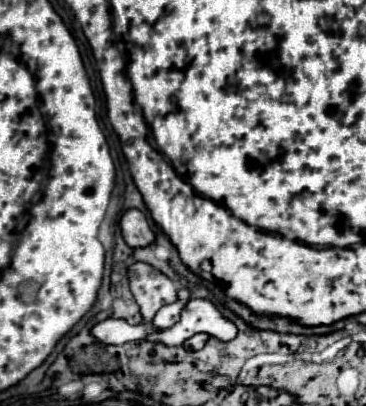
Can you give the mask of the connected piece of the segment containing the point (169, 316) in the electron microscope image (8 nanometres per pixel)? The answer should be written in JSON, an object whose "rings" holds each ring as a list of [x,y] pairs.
{"rings":[[[179,289],[179,293],[177,293],[177,299],[173,301],[173,303],[169,303],[169,305],[163,305],[159,311],[157,311],[157,315],[155,315],[155,319],[153,319],[153,323],[155,323],[155,327],[159,327],[159,329],[167,329],[167,327],[173,327],[177,321],[179,321],[179,315],[181,315],[181,311],[183,311],[183,307],[187,305],[187,301],[191,299],[191,289]]]}

